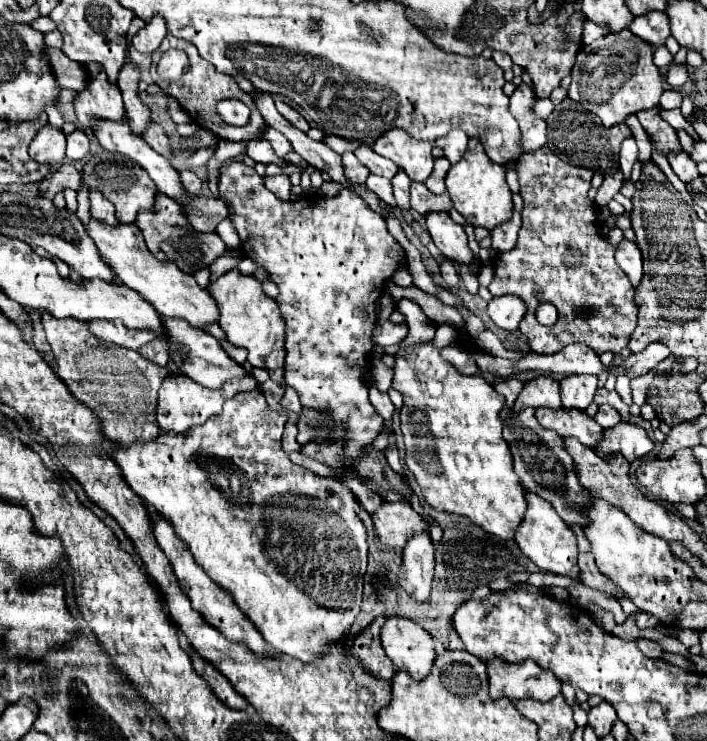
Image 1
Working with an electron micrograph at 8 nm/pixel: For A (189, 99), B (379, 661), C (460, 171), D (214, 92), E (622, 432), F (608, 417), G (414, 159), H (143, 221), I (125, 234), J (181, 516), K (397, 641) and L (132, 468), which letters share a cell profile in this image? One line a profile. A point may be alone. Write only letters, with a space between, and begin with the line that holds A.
A D
B
C
E
F
G
H
I
J L
K

